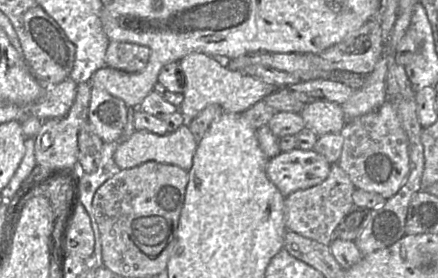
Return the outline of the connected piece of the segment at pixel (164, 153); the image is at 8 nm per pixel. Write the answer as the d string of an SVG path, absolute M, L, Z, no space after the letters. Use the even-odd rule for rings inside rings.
M187 124L165 135L135 130L118 145L113 158L120 169L153 160L176 165L189 171L197 144Z

